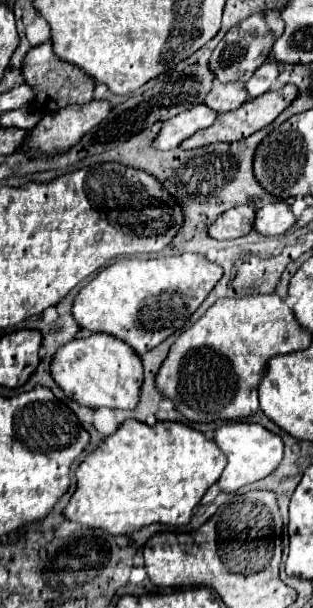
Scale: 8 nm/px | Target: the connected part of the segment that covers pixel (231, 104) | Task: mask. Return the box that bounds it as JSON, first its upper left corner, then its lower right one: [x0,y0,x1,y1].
[207,81,249,113]

